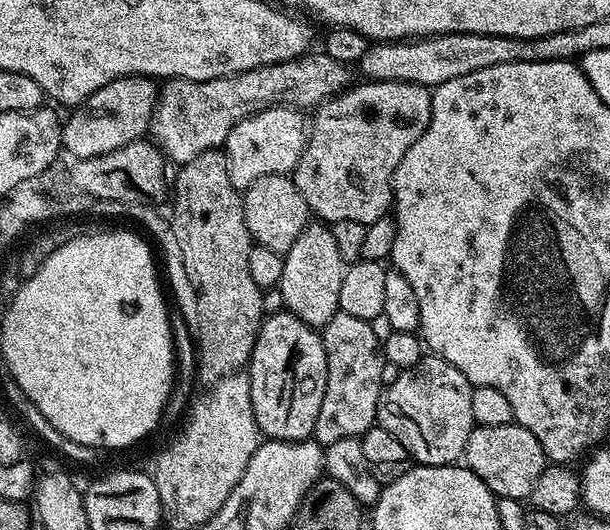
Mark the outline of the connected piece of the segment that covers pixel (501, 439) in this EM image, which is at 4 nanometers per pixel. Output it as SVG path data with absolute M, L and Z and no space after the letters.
M517 422L504 426L474 427L468 434L468 446L464 453L464 464L474 471L476 478L488 486L495 497L516 498L525 501L532 494L532 486L536 486L536 478L547 466L547 458L540 442L536 442L536 434Z

